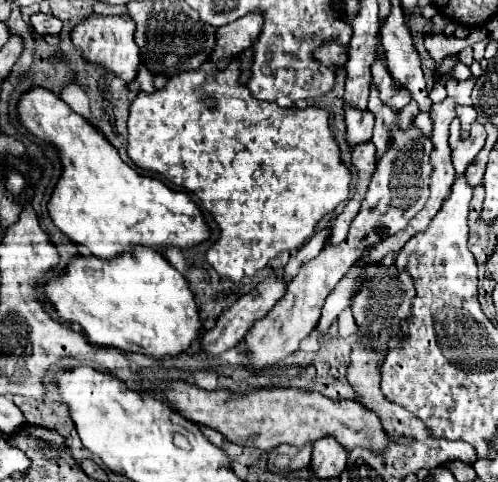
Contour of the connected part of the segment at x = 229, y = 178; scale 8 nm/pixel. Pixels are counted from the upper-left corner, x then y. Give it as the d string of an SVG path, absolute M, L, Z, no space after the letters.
M233 60L225 70L217 70L213 76L207 74L203 68L196 70L183 70L181 74L175 74L169 78L167 84L161 90L155 90L153 94L147 92L139 92L137 98L131 102L129 106L129 148L127 154L133 160L135 166L149 170L153 168L157 174L165 176L169 182L177 182L181 188L193 192L197 198L201 198L201 204L213 214L215 222L221 228L221 238L209 248L209 252L205 254L207 262L217 270L217 274L227 276L231 280L241 280L243 276L253 276L255 272L263 270L267 266L267 262L271 258L275 258L281 252L287 250L297 250L305 244L307 238L313 236L317 222L333 212L341 202L349 200L349 190L351 190L351 170L343 164L341 160L341 152L339 146L335 142L335 136L329 128L329 112L317 106L307 106L307 108L279 108L277 104L267 104L261 102L257 98L251 96L251 92L247 90L245 84L239 82L241 76L241 68L239 62Z

